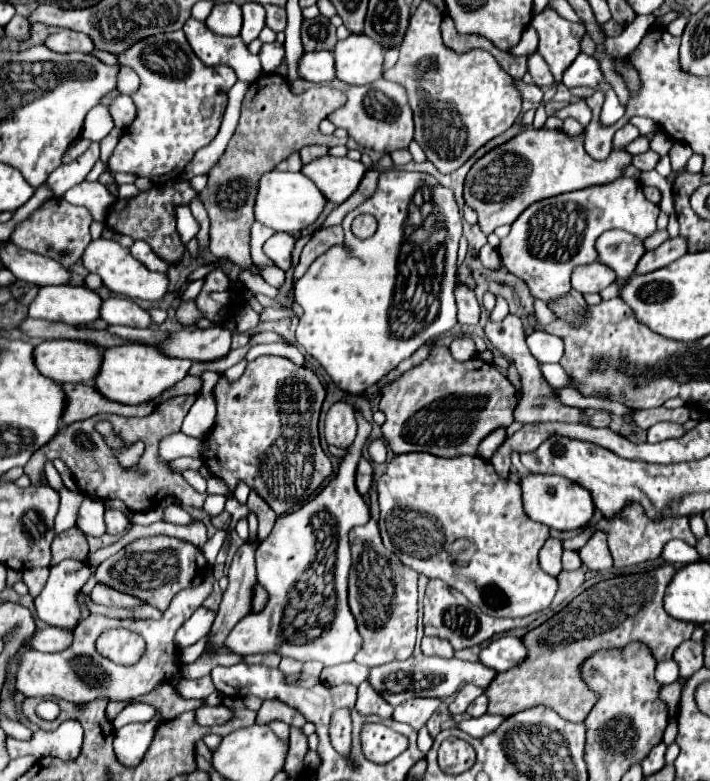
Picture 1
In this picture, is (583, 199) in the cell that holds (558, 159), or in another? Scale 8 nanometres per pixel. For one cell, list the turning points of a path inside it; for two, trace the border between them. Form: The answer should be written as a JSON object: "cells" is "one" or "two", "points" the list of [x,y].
{"cells":"two","points":[[511,225],[534,202],[550,199],[552,196],[559,196],[566,192],[608,185],[623,176]]}

